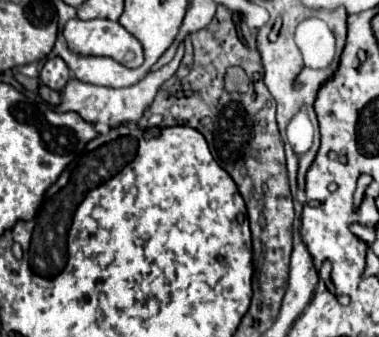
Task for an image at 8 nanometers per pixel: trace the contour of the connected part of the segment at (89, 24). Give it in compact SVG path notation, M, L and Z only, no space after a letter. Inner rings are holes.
M70 19L64 27L68 47L78 55L104 55L112 57L126 67L140 67L144 63L142 45L132 37L118 21L108 19ZM126 53L134 53L132 61L126 61Z

